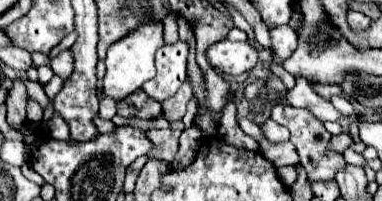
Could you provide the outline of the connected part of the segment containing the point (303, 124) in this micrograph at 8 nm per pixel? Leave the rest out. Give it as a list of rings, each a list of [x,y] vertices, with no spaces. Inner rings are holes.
[[[277,103],[277,105],[271,109],[271,119],[273,119],[275,123],[279,123],[279,125],[285,125],[285,127],[291,131],[291,143],[297,147],[301,165],[305,167],[309,181],[333,179],[335,173],[345,167],[343,155],[329,151],[331,133],[329,133],[329,131],[323,127],[323,123],[321,123],[319,119],[315,119],[307,109],[297,109],[297,107],[291,107],[291,105],[287,105],[287,103]]]

